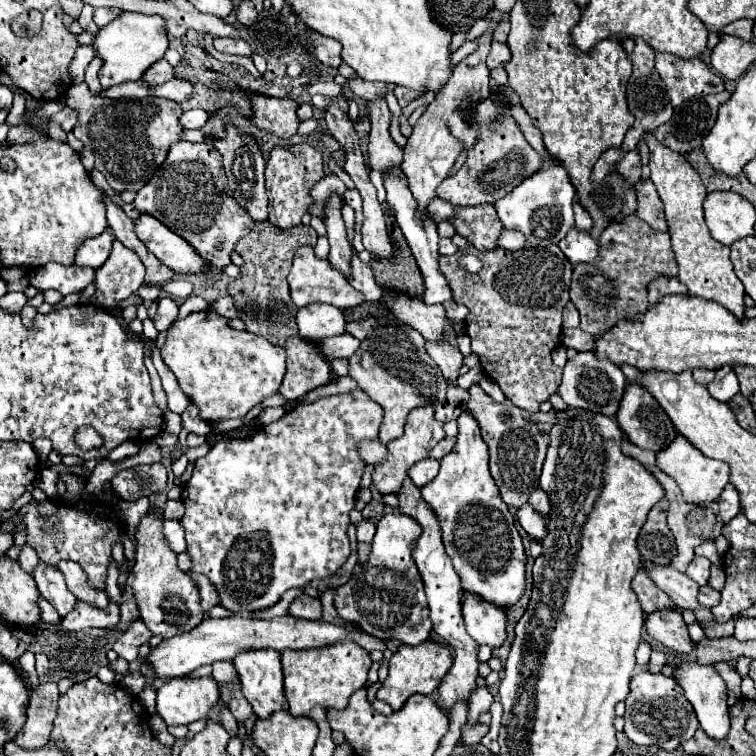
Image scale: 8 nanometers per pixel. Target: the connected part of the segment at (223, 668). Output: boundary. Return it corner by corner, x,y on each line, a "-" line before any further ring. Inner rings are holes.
220,661
220,663
214,663
212,665
212,669
214,669
214,673
212,673
212,677
214,677
214,681
216,683
226,683
228,679
232,679
232,661

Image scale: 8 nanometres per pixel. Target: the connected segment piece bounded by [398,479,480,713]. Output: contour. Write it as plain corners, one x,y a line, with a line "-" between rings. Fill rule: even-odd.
406,479
402,489
398,491
400,497
400,511
404,515
414,517
420,525
422,525
422,535
414,547
414,561
418,565
418,571
422,575
424,581
424,591
428,597
428,607
430,607
430,619
434,623
434,631
446,639
446,643
452,647
454,653
454,665
452,671
448,673
448,679
444,679
444,683
440,683
438,687
438,699
436,705
444,711
450,713
452,707
456,703
468,703
472,691
478,689
478,643
468,635
464,621
462,621
462,611
460,611
460,595
464,593
460,587
460,577
456,575
452,561
448,557
448,553
444,551
444,543
442,543
442,529
440,523
434,515
434,511
428,507
428,503
420,497
420,489
412,483
412,479

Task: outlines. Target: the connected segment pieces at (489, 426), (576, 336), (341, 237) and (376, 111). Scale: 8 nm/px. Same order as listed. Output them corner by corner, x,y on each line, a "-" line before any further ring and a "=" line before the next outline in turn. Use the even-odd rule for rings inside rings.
478,385
470,389
468,411
478,419
482,439
490,447
490,473
496,485
500,487
502,501
508,507
520,509
528,501
530,493
538,489
538,477
548,447
548,431
556,421
556,411
552,409
548,413
542,411
530,413
514,405
510,399
496,403
=
580,327
564,329
562,335
560,335
560,339
562,339
562,343
564,343
566,347
572,347
572,349
576,349
576,351
592,351
592,347
594,347
594,345
592,345
594,337
588,335
588,333
584,333
=
332,195
326,203
326,229
328,229
328,241
330,241
330,255
328,261
334,269
344,273
346,279
350,279
350,261
354,255
354,247
348,241
346,227
340,215
342,199
338,195
=
376,99
368,103
368,115
372,121
368,155
370,167
380,173
388,173
394,167
400,167
402,147
390,135
390,109
384,99

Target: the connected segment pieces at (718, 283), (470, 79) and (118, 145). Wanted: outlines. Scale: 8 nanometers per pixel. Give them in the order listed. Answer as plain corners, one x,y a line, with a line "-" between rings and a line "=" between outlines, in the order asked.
652,131
644,133
646,145
650,149
650,171
652,181
660,193
664,203
664,213
670,227
672,247
676,253
678,263
678,279
688,287
688,293
694,297
710,299
724,305
738,317
744,317
744,285
736,277
732,263
730,263
730,247
712,239
702,213
702,203
706,199
706,187
698,175
698,171
688,163
684,153
676,153
664,143
660,143
=
490,11
490,17
492,17
492,27
482,35
478,37
478,43
480,47
468,55
464,61
460,61
456,67
454,67
454,73
452,77
448,79
446,87
436,95
436,99
426,107
426,113
420,117
420,121
416,123
410,139
408,139
408,145
404,147
404,163
402,163
402,171
408,179
408,187
418,203
418,211
426,217
430,217
428,213
428,205
438,197
436,195
436,187
438,183
450,173
450,169
454,167
456,163
456,157
460,155
462,147
460,147
460,141
454,139
446,127
446,121
448,117
458,111
458,109
468,109
474,101
482,99
488,95
490,91
490,71
486,67
486,57
488,57
488,51
490,51
490,41
492,41
492,31
496,27
496,23
500,19
506,19
508,15
506,13
500,13
500,11
=
86,83
72,85
66,95
66,105
78,111
78,123
72,129
74,137
84,143
96,157
96,169
106,177
114,193
140,191
156,169
166,161
172,143
182,141
184,127
180,125
182,107
170,99
144,97
140,99
108,99
96,95

